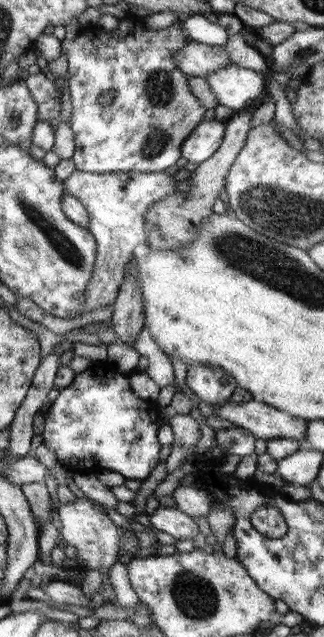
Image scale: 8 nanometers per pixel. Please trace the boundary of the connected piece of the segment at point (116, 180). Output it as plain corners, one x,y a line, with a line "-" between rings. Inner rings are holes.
77,170
68,178
63,180
64,192
66,195
78,198
88,211
89,228
97,244
96,261
94,262
94,271
90,277
89,288
86,289
85,305
79,310
79,314
94,311
97,308
104,308
108,304
114,304
122,284
127,263
134,258
133,250
138,244
147,244
147,232
145,223
145,214
148,208
164,200
172,194
178,192
174,176
170,176
164,171
152,173
106,173
93,174

